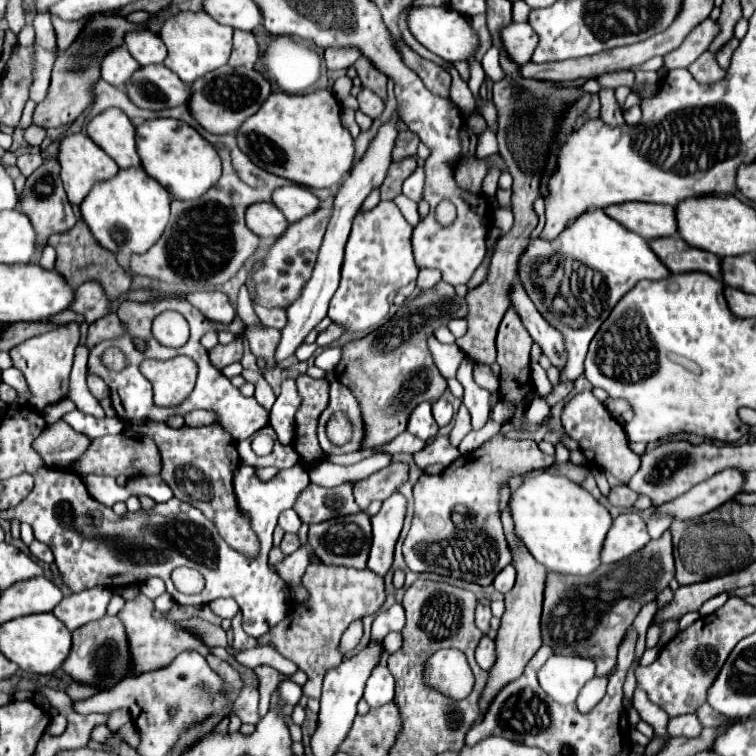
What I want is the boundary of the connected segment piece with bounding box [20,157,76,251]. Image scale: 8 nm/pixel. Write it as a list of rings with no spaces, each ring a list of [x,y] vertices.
[[[46,157],[46,161],[28,177],[26,187],[24,187],[24,197],[20,201],[22,213],[30,217],[36,233],[38,233],[38,251],[44,247],[46,239],[52,233],[60,233],[66,231],[68,227],[74,227],[76,223],[76,215],[66,199],[64,187],[62,187],[62,179],[60,179],[60,163],[58,157]]]

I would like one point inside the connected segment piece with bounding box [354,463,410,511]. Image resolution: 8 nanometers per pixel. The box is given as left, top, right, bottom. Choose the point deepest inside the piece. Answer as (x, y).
(379, 485)

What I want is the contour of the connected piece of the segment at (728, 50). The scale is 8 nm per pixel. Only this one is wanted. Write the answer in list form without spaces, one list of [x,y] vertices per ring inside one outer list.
[[[732,37],[718,53],[716,53],[716,61],[718,61],[718,65],[722,67],[722,69],[728,69],[728,63],[730,63],[730,59],[732,59],[732,53],[736,51],[736,47],[738,47],[738,39],[736,37]]]

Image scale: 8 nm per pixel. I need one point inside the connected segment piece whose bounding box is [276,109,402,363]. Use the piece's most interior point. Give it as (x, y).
(370, 172)

